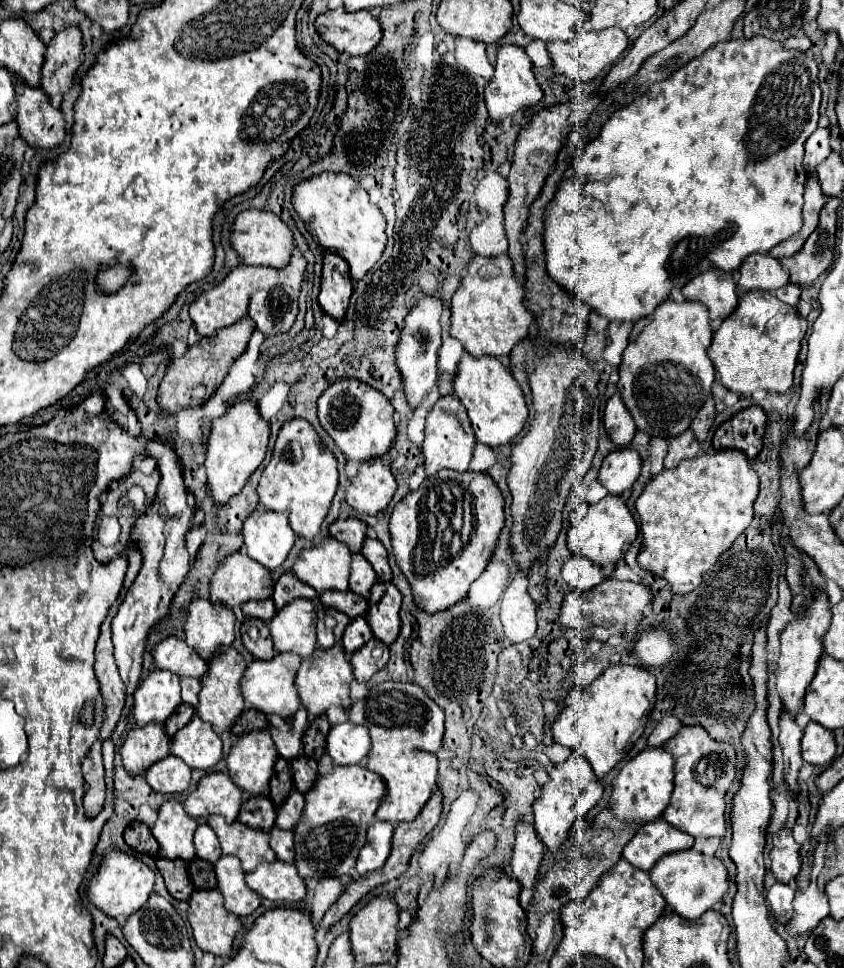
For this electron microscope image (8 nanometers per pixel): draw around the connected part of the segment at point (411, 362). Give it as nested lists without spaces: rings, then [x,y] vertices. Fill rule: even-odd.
[[[425,295],[417,305],[407,313],[405,325],[401,329],[401,337],[395,349],[395,365],[401,373],[403,393],[409,407],[421,407],[423,399],[437,383],[437,361],[439,361],[439,347],[441,347],[441,315],[445,311],[443,301],[437,295]]]

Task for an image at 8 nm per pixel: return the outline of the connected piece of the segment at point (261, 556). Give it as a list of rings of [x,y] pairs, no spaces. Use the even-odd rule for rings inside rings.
[[[255,509],[243,523],[247,555],[267,569],[279,567],[295,543],[295,533],[285,513]]]

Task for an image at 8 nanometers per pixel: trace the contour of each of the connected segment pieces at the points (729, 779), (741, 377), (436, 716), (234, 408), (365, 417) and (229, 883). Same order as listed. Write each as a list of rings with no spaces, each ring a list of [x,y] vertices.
[[[683,725],[673,741],[661,745],[673,755],[675,789],[663,819],[689,833],[691,837],[723,837],[725,835],[725,797],[737,775],[737,751],[731,743],[719,743],[709,737],[701,725]]]
[[[743,293],[739,297],[737,309],[721,323],[717,333],[713,335],[709,347],[709,359],[715,365],[715,371],[721,383],[743,397],[749,397],[755,389],[765,389],[773,393],[787,393],[793,385],[793,369],[797,363],[801,333],[789,341],[773,341],[765,325],[767,321],[779,313],[783,307],[781,301],[773,293]]]
[[[383,681],[375,687],[369,689],[371,697],[367,693],[365,699],[355,701],[349,709],[349,721],[357,725],[365,725],[371,735],[371,751],[367,755],[367,769],[375,771],[381,775],[385,781],[385,797],[381,805],[377,807],[375,817],[379,821],[389,821],[389,823],[399,823],[399,821],[413,821],[423,805],[429,801],[433,787],[437,785],[437,757],[435,751],[441,747],[441,737],[443,737],[443,711],[441,707],[429,699],[419,685],[413,683],[395,683],[395,681]]]
[[[239,401],[227,407],[227,411],[221,417],[213,419],[205,469],[209,489],[217,505],[227,503],[233,495],[237,495],[243,489],[249,475],[265,459],[267,441],[269,441],[269,423],[259,415],[255,401]]]
[[[343,377],[329,385],[317,399],[317,411],[323,429],[335,439],[347,459],[367,461],[381,457],[393,445],[393,439],[397,435],[393,419],[395,409],[389,399],[381,391],[365,385],[365,381],[355,377]]]
[[[223,855],[217,863],[215,863],[215,873],[217,873],[217,889],[223,895],[223,905],[227,911],[239,915],[239,917],[247,917],[251,915],[261,899],[259,895],[249,889],[245,885],[245,873],[241,869],[241,861],[237,861],[237,857],[229,857]]]

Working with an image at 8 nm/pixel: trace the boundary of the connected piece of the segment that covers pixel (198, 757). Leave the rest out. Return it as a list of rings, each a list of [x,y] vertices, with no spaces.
[[[193,715],[193,719],[173,735],[171,753],[189,767],[207,771],[221,759],[221,739],[207,721]]]

